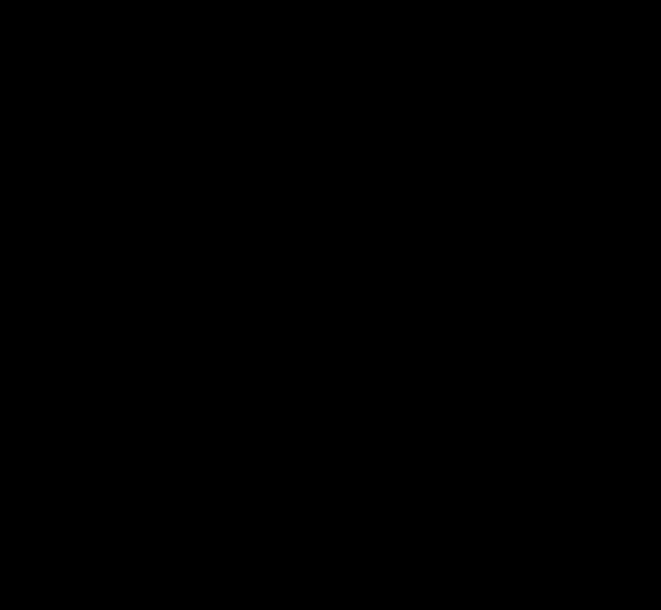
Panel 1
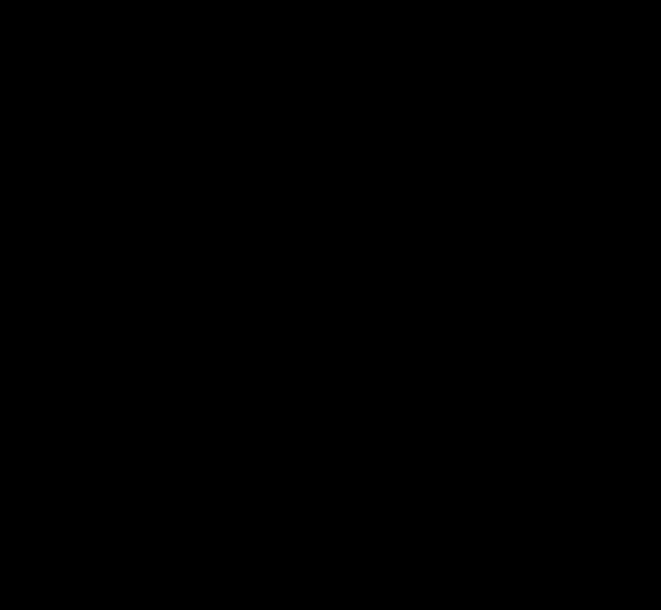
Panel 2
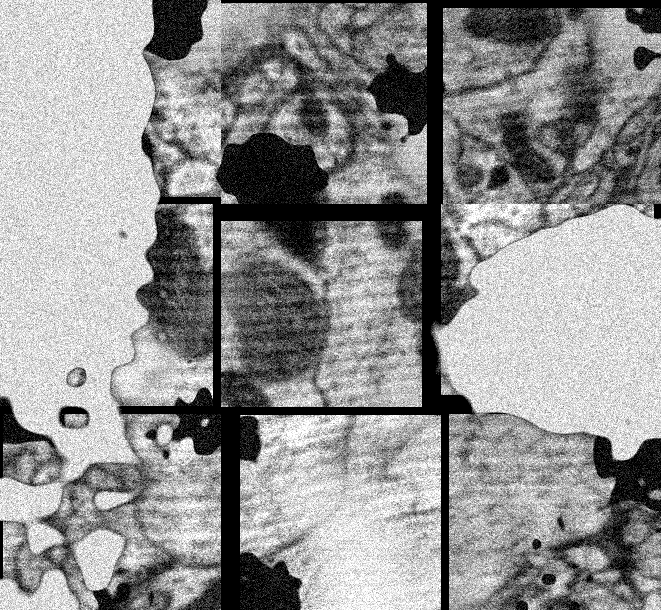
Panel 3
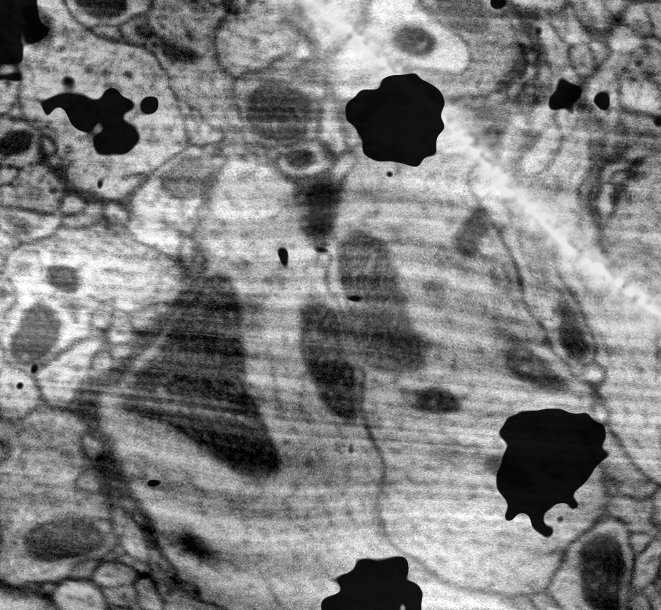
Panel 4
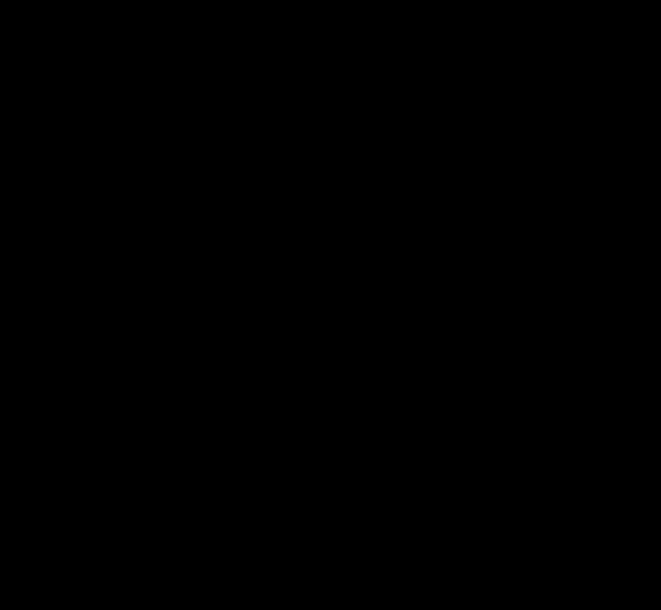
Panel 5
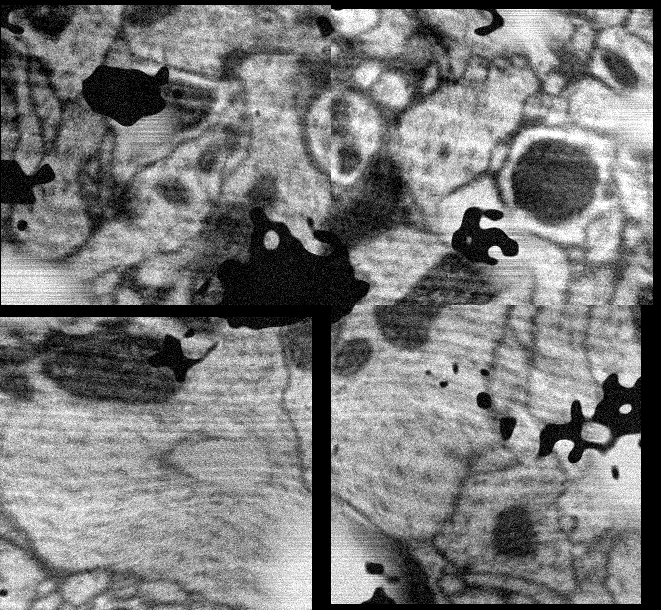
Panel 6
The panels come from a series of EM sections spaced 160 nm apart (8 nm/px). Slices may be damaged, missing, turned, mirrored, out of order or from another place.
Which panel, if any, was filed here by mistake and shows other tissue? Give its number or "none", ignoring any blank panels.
none

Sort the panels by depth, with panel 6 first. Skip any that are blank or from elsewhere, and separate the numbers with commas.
6, 3, 4

